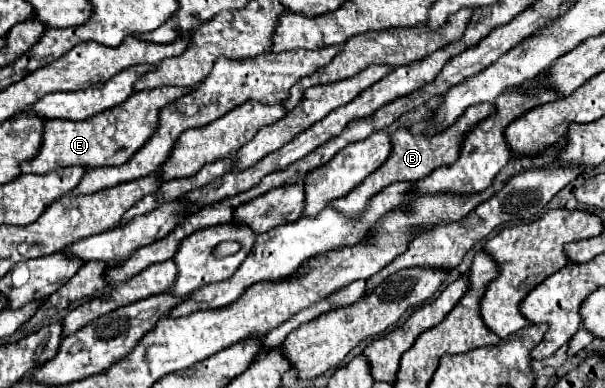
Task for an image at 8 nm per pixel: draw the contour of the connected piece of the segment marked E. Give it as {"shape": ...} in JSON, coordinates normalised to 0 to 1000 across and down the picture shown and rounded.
{"shape":[[[261,224],[248,235],[218,240],[205,265],[169,286],[139,312],[109,312],[109,307],[83,307],[73,317],[73,348],[66,389],[56,410],[46,410],[33,425],[36,446],[83,446],[106,430],[175,430],[175,425],[202,425],[208,420],[258,338],[261,327],[261,286],[284,265],[288,255],[314,240],[317,229],[301,224]]]}

